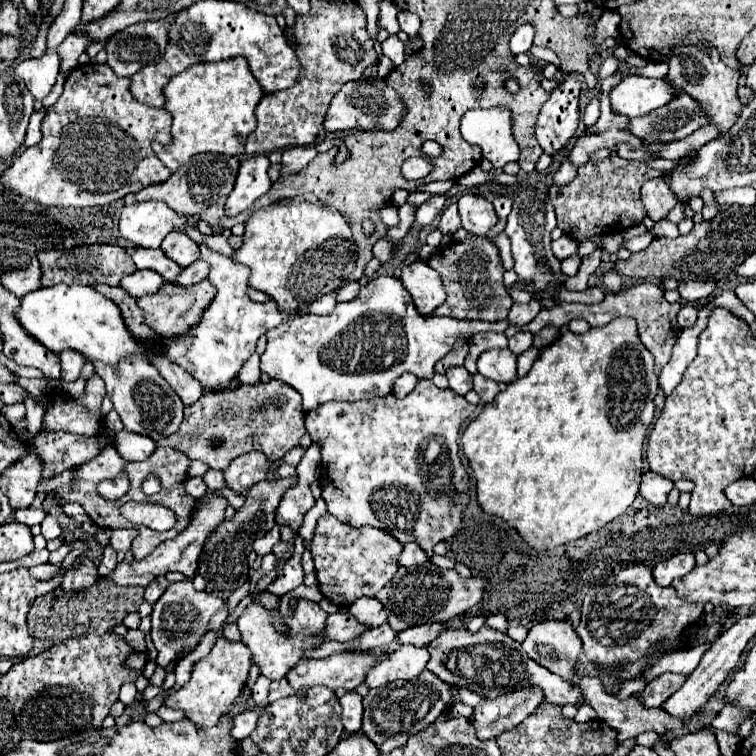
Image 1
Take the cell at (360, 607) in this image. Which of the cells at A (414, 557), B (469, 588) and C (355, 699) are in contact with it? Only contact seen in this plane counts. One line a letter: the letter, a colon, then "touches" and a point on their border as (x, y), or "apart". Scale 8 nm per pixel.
A: apart
B: touches (383, 607)
C: apart

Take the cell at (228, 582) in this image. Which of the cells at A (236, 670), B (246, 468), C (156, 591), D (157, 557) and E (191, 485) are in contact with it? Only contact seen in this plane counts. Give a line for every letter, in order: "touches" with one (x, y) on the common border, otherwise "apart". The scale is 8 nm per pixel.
A: apart
B: touches (253, 484)
C: apart
D: touches (203, 545)
E: apart

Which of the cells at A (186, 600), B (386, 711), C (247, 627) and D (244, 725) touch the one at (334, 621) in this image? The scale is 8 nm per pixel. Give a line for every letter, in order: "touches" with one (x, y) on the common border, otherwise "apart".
A: apart
B: apart
C: touches (325, 626)
D: apart

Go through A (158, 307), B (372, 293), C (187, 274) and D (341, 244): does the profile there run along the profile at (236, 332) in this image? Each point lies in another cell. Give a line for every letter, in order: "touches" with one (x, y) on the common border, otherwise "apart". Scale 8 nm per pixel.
A: touches (202, 315)
B: touches (278, 325)
C: touches (207, 265)
D: touches (243, 265)

